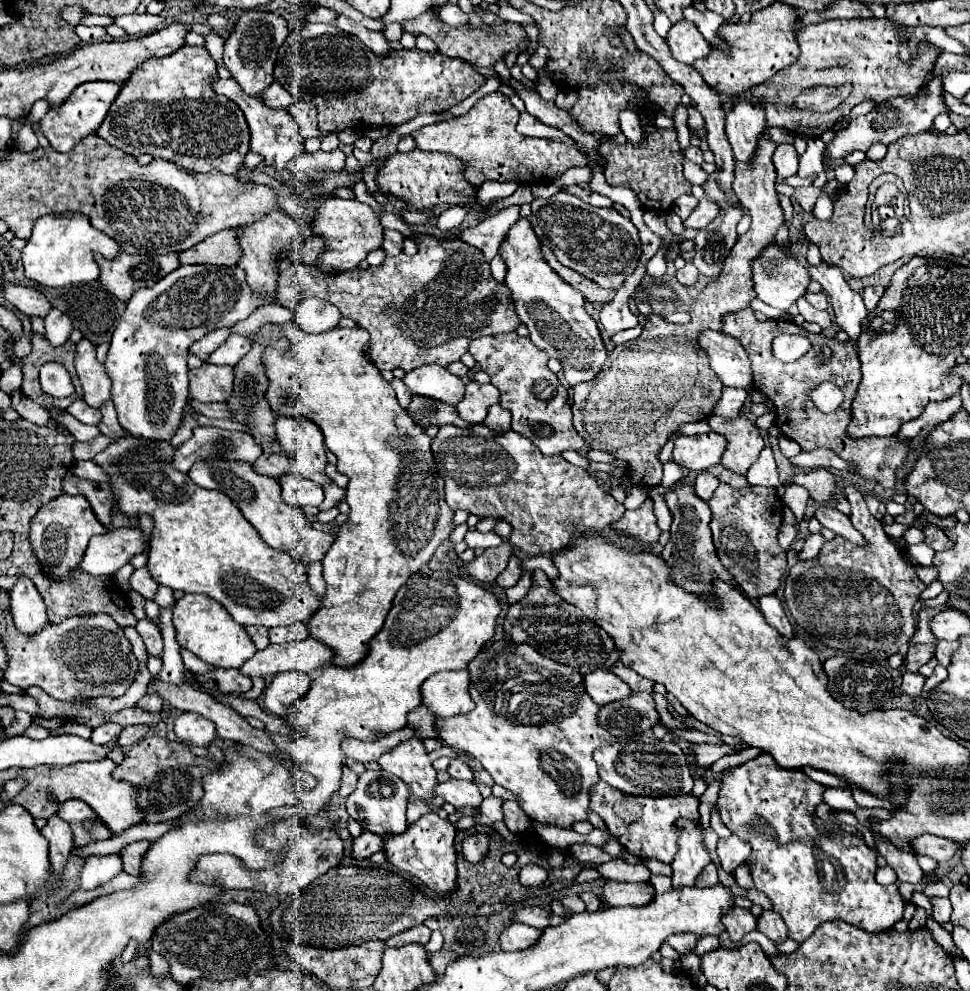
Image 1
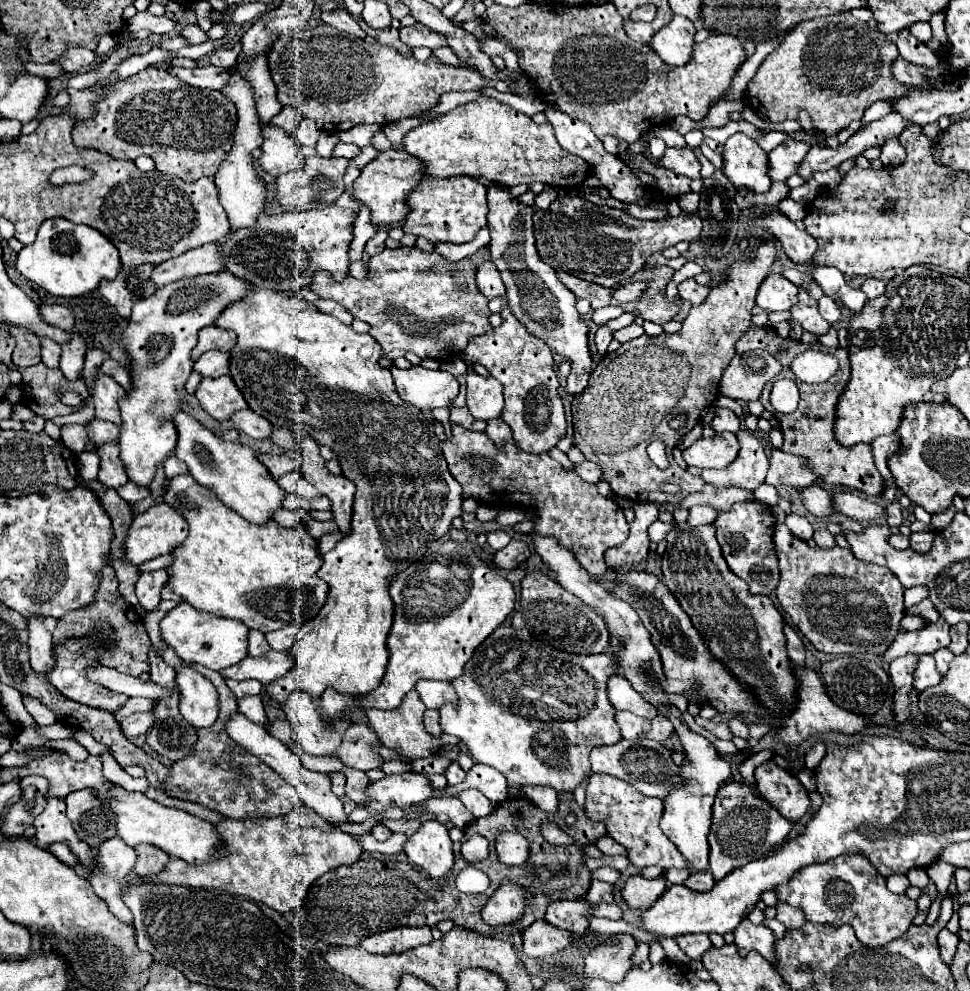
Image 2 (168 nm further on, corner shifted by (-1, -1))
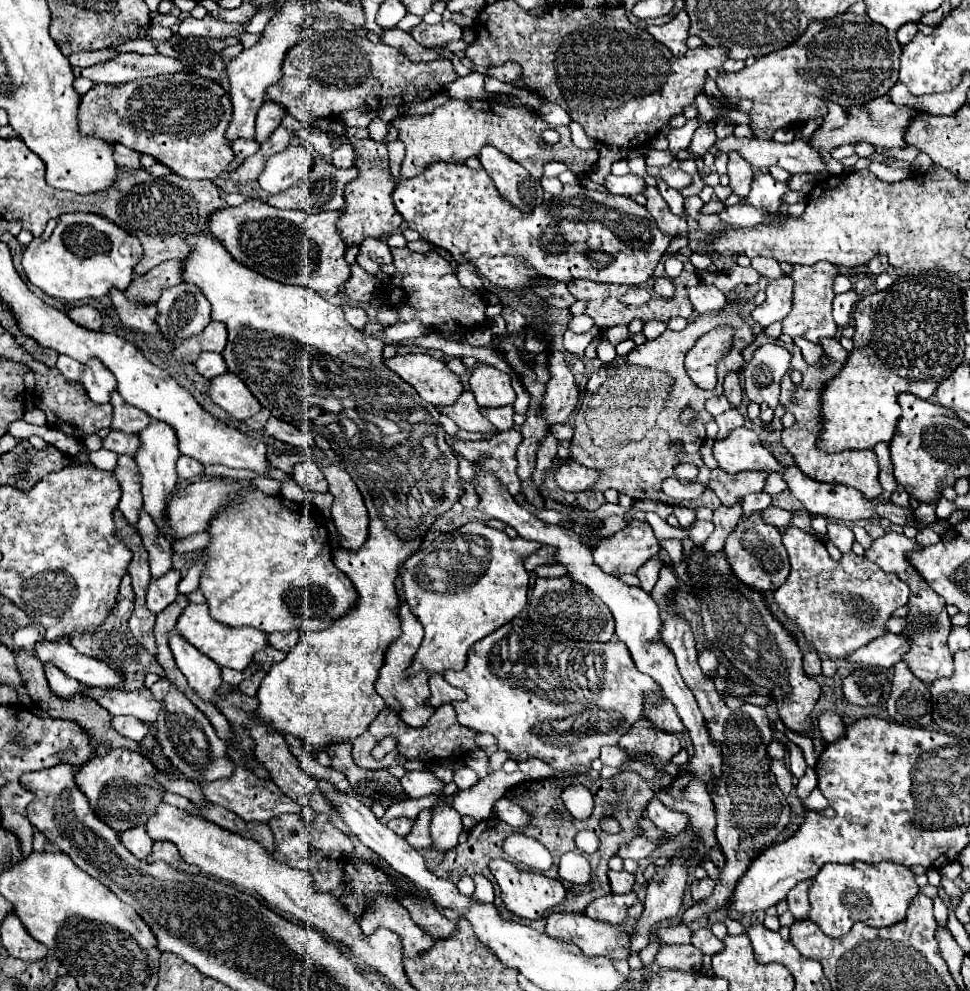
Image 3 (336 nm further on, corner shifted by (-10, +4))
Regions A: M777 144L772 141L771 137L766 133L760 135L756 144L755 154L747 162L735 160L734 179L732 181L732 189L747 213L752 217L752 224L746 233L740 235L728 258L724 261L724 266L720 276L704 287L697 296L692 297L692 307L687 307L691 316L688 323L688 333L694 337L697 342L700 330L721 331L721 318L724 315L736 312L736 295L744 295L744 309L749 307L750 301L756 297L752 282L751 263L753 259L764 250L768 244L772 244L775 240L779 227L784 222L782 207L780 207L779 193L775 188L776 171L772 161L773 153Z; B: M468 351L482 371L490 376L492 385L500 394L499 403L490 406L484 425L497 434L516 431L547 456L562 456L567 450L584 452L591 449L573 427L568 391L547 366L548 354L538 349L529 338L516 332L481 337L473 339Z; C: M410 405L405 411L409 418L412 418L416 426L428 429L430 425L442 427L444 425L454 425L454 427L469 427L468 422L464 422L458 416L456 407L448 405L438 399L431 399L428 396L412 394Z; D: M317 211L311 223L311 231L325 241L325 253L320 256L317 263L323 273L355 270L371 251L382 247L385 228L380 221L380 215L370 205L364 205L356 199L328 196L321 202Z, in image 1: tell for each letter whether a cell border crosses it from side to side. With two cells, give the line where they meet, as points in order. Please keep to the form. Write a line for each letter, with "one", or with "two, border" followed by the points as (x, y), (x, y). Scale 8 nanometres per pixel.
A: one
B: two, border (498, 404), (503, 406), (511, 415), (511, 429)
C: one
D: one

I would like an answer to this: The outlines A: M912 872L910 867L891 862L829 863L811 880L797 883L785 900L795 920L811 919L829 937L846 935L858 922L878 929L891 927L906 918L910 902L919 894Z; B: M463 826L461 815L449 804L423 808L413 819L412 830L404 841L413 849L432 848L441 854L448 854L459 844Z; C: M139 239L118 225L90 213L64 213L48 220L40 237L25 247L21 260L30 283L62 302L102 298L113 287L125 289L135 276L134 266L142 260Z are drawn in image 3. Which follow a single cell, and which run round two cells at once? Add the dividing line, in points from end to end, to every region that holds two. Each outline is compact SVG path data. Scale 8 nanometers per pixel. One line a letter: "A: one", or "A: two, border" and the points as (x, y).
A: two, border (811, 880), (807, 890), (810, 905), (810, 912), (807, 917)
B: two, border (435, 806), (428, 826), (431, 847)
C: one

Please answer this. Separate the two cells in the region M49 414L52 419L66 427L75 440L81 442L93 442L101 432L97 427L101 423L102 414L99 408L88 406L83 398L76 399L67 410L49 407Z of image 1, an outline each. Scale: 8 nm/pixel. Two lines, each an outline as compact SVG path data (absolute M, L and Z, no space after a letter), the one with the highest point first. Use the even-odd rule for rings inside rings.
M83 398L76 399L67 407L67 413L72 414L77 422L87 423L89 426L98 426L101 423L102 414L99 408L88 406Z
M51 406L49 407L49 414L52 419L61 423L66 427L67 432L70 432L75 440L81 442L93 442L101 432L97 426L89 426L87 423L77 422L72 414L67 413L67 410L60 410L60 408Z

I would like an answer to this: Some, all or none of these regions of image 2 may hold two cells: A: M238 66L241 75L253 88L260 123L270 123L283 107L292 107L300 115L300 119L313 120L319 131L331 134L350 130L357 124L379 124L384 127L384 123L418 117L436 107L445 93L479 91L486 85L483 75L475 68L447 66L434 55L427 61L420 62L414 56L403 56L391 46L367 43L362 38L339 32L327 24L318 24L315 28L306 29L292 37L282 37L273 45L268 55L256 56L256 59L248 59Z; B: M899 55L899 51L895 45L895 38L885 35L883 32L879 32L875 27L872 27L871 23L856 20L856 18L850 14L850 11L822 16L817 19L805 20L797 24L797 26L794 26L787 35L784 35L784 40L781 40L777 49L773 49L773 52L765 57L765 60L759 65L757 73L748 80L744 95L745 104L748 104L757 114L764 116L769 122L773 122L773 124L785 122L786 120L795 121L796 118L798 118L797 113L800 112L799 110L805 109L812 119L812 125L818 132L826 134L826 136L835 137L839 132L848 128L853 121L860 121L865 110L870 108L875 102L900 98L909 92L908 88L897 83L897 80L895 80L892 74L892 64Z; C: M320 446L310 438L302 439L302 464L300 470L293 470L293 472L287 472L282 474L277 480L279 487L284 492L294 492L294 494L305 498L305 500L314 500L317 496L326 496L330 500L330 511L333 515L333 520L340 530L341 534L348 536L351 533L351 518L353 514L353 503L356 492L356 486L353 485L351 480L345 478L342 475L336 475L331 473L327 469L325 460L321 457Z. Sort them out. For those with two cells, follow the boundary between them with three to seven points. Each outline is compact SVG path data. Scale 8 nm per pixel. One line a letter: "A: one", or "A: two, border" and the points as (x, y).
A: two, border (267, 55), (266, 64), (275, 87), (276, 99), (283, 106)
B: one
C: two, border (300, 470), (301, 474), (320, 494)

